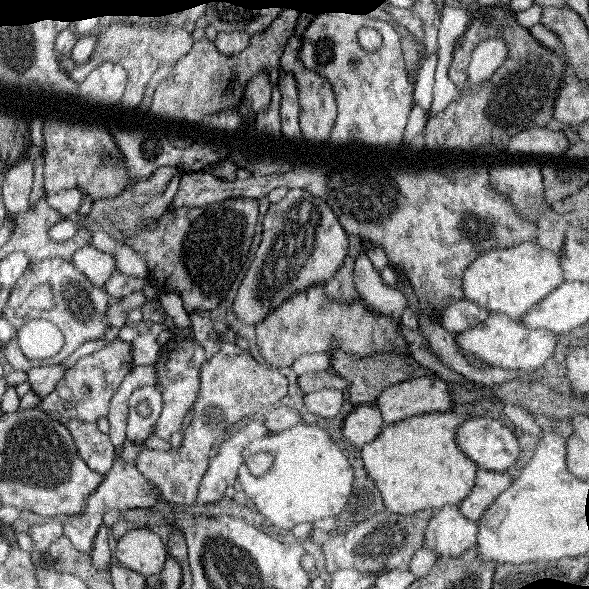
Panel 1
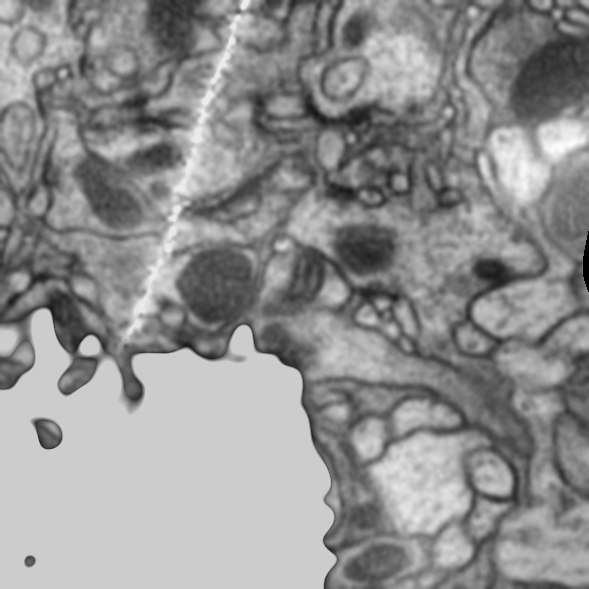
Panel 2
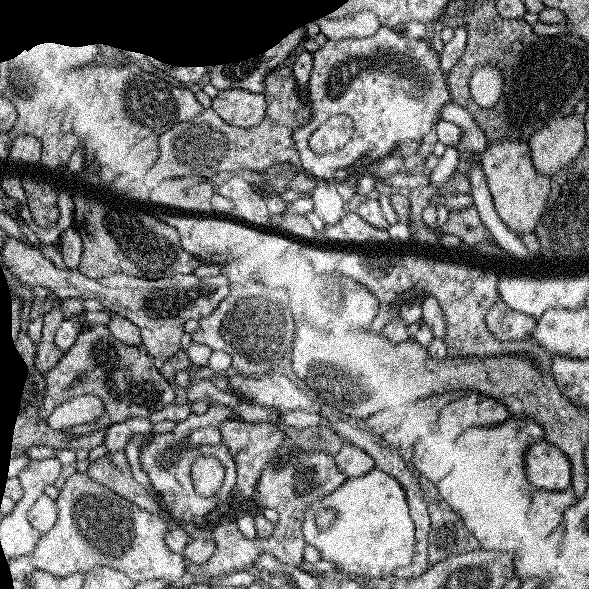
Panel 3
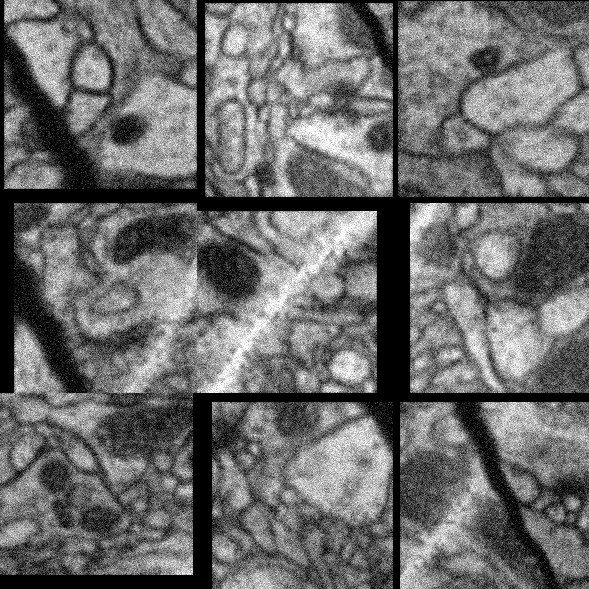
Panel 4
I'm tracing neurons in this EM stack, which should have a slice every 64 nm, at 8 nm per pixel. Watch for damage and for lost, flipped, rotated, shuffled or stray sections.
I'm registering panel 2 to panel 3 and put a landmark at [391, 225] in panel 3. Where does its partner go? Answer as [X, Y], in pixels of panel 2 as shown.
[391, 174]

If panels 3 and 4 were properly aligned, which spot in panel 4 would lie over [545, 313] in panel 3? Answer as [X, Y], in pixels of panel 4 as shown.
[502, 131]

